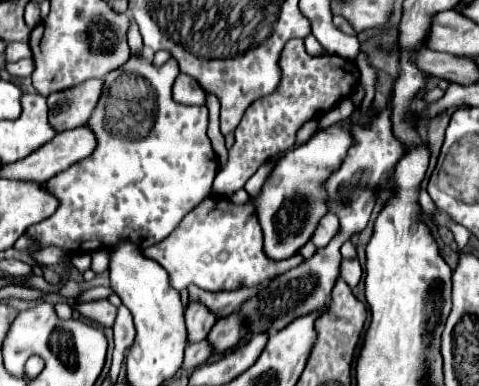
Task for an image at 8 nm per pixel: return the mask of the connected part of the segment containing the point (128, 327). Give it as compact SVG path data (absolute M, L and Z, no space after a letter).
M119 307L119 313L117 313L117 321L115 321L115 351L113 351L113 365L119 365L123 363L125 359L125 351L133 345L135 341L135 325L133 325L133 317L131 317L131 311L127 307Z

